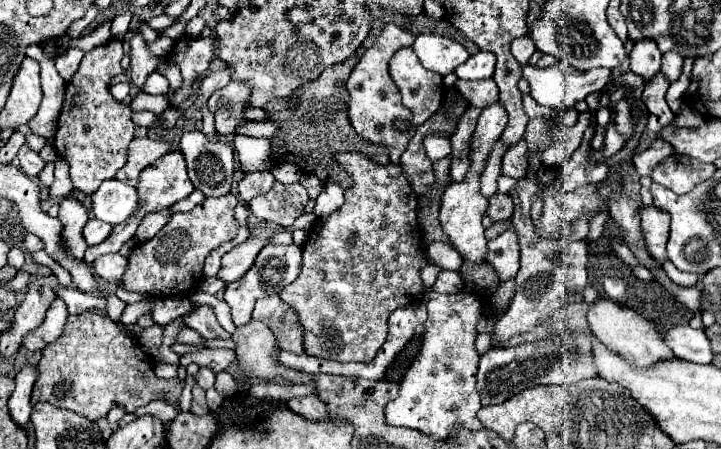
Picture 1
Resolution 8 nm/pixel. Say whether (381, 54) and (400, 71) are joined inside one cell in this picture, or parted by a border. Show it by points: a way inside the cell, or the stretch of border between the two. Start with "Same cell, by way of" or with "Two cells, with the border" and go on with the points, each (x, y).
Two cells, with the border (412, 47), (403, 47), (403, 49), (397, 51), (397, 54), (393, 55), (389, 63), (389, 73), (395, 85), (401, 91), (402, 99)

